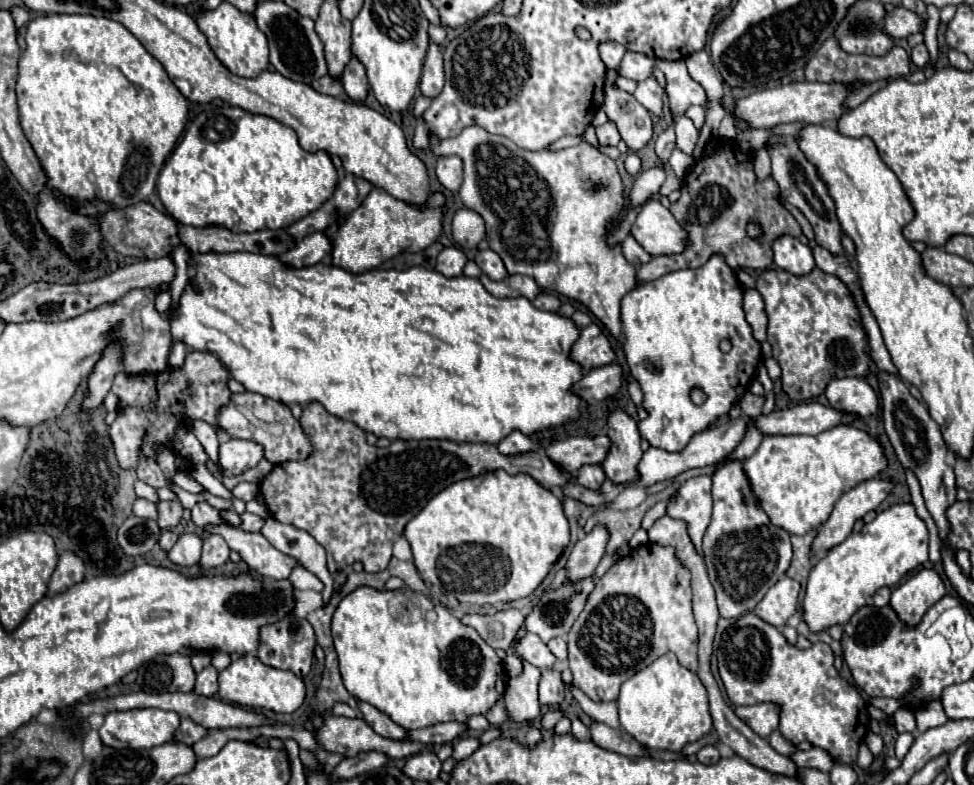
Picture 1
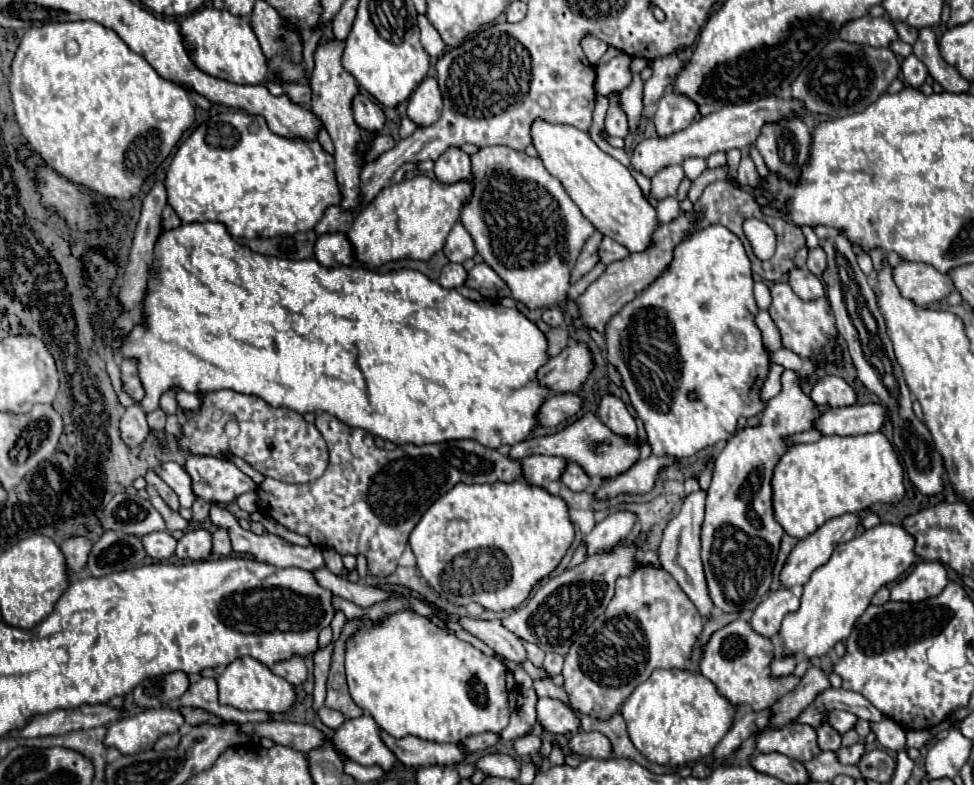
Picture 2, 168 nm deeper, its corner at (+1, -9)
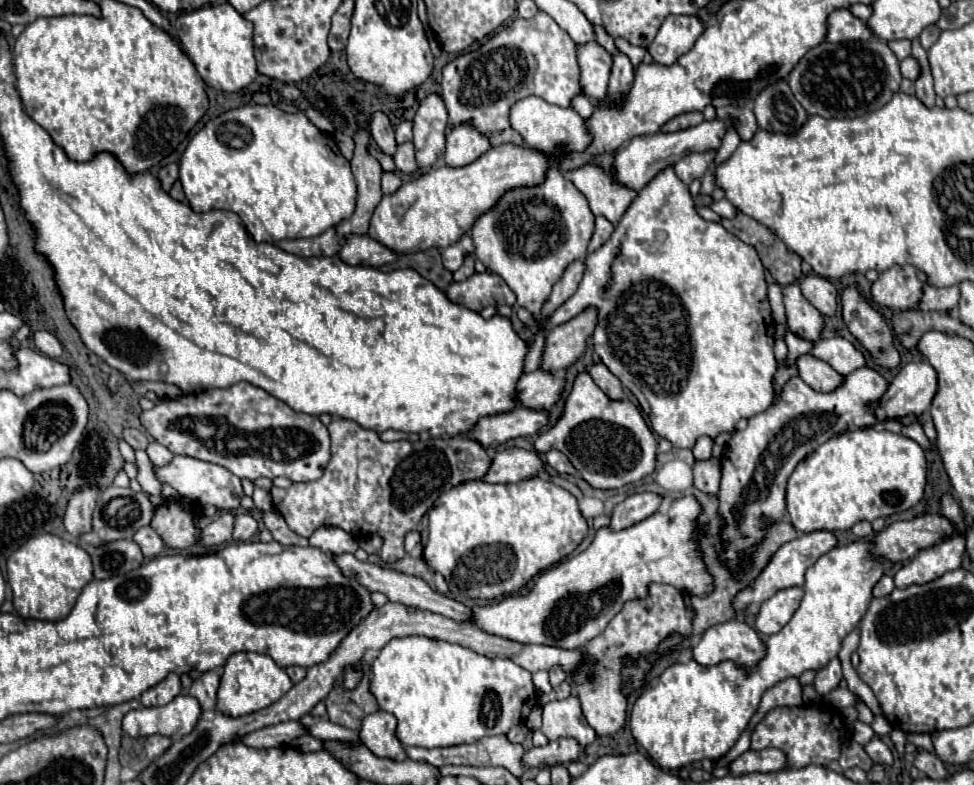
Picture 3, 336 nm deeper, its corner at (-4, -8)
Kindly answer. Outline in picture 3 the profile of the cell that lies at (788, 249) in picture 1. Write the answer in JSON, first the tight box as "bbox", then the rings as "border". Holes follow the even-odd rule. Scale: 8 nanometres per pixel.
{"bbox":[799,275,837,315],"border":[[[807,275],[801,283],[799,283],[803,297],[815,307],[819,309],[823,315],[833,315],[837,309],[837,289],[823,277],[819,275]]]}

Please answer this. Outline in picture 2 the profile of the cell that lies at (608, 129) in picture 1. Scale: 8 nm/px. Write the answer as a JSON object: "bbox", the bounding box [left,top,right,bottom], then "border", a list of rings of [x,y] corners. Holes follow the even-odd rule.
{"bbox":[606,92,628,138],"border":[[[610,92],[606,98],[610,102],[608,106],[608,112],[606,112],[606,132],[610,136],[620,136],[624,138],[628,134],[628,120],[626,120],[626,114],[622,112],[622,108],[618,108],[618,92]]]}

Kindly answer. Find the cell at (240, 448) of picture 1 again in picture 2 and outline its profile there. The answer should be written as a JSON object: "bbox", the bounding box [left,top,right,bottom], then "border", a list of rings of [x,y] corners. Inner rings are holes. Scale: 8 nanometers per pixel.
{"bbox":[184,456,256,524],"border":[[[192,456],[192,458],[186,458],[184,472],[192,480],[192,492],[196,496],[196,500],[192,504],[192,512],[194,512],[194,522],[200,522],[200,524],[208,518],[212,504],[216,504],[216,502],[232,502],[240,494],[256,490],[254,480],[250,476],[246,476],[244,472],[240,472],[230,460],[210,458],[210,456]]]}

